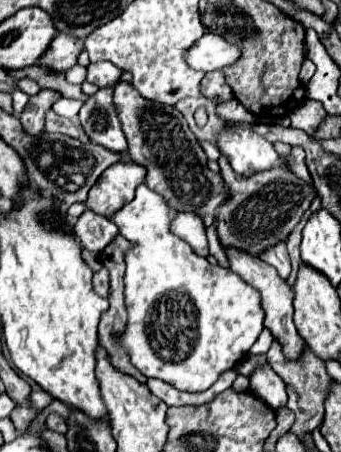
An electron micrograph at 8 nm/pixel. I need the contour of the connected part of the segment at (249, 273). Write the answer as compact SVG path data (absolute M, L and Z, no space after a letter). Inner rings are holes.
M230 248L228 260L230 260L232 272L236 272L246 284L254 286L254 288L260 292L262 308L264 308L264 312L266 312L264 328L268 328L270 334L272 334L272 338L274 338L276 342L280 342L286 360L300 360L300 356L302 356L306 344L304 344L304 340L298 336L298 332L296 332L296 328L294 328L294 322L292 322L292 300L294 300L294 290L278 276L278 272L276 272L274 268L266 266L260 258L250 258L250 256L246 256L244 252L234 252L234 250Z

